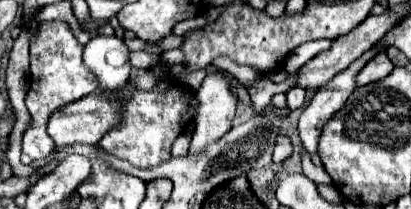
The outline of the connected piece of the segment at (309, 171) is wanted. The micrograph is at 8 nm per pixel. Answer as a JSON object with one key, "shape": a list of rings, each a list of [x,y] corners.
{"shape":[[[302,148],[302,152],[300,152],[300,158],[302,158],[302,172],[304,172],[310,180],[314,180],[316,184],[332,184],[330,176],[328,176],[322,168],[318,168],[318,166],[312,164],[312,160],[310,160],[310,156],[308,156],[308,152],[306,152],[304,148]]]}

